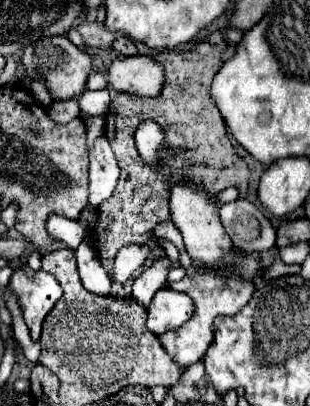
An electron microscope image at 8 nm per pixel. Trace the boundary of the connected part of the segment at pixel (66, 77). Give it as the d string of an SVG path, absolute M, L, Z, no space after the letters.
M55 35L55 37L45 37L29 47L25 47L23 53L23 65L27 67L27 83L31 83L33 79L43 81L53 99L69 99L69 97L79 97L81 91L85 89L85 81L87 75L91 73L91 59L85 51L81 51L79 47L75 47L65 35Z

